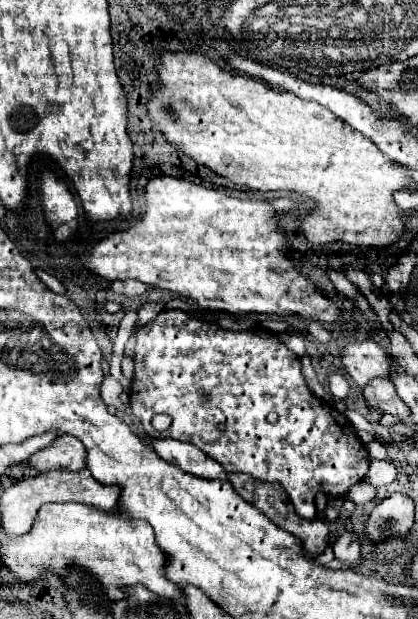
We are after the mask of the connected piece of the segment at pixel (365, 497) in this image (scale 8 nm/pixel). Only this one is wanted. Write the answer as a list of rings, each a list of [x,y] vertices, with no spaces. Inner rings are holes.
[[[357,483],[349,493],[347,493],[347,499],[351,499],[355,505],[365,505],[365,503],[369,503],[373,497],[377,495],[377,491],[375,491],[375,487],[371,487],[371,485],[367,485],[367,483]]]

